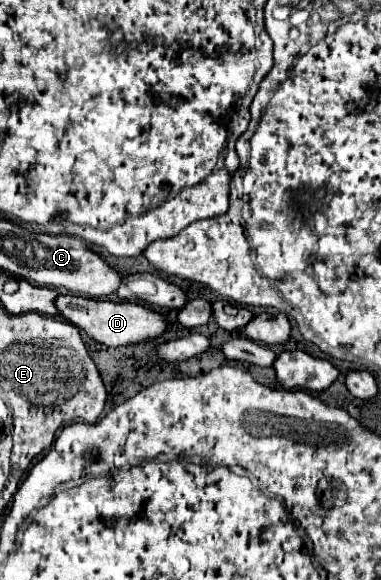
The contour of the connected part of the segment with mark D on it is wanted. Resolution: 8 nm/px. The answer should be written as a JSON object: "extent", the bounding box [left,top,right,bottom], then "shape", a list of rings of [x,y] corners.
{"extent":[56,295,166,347],"shape":[[[58,295],[56,297],[56,309],[62,317],[66,317],[74,327],[86,331],[92,339],[98,343],[104,343],[108,347],[118,347],[118,345],[132,345],[144,339],[158,337],[166,323],[162,315],[144,309],[138,303],[114,303],[114,301],[100,301],[100,299],[86,299],[78,295]]]}

